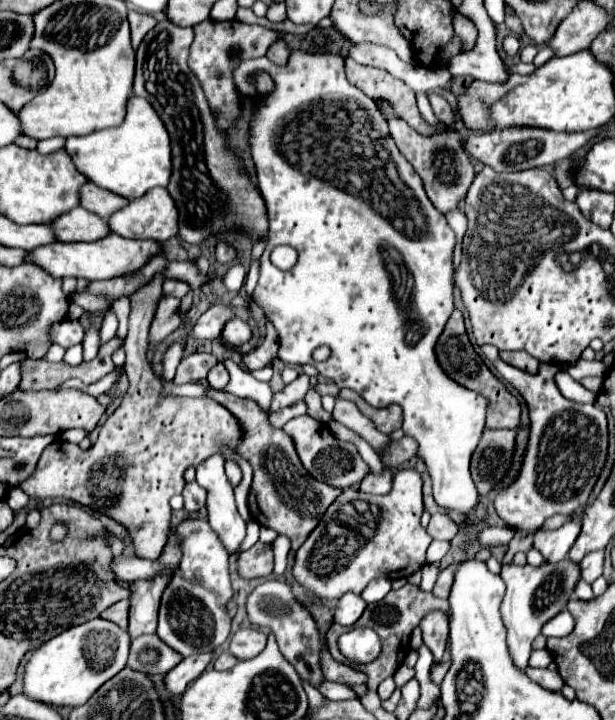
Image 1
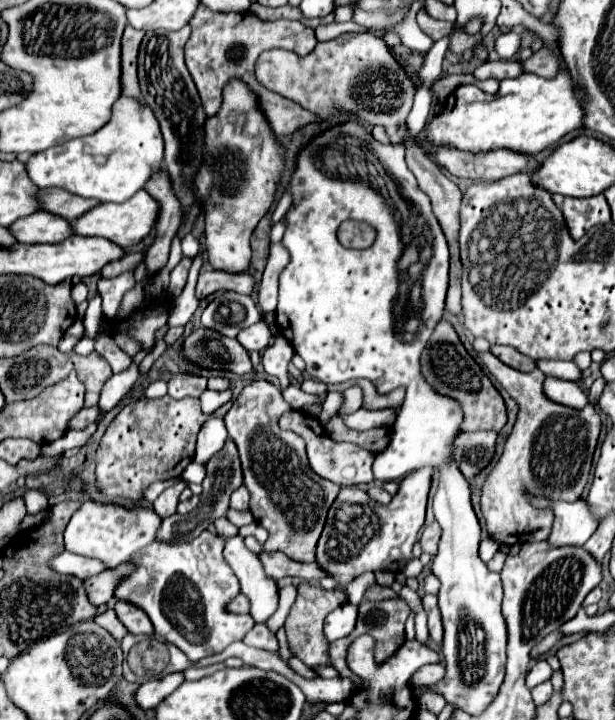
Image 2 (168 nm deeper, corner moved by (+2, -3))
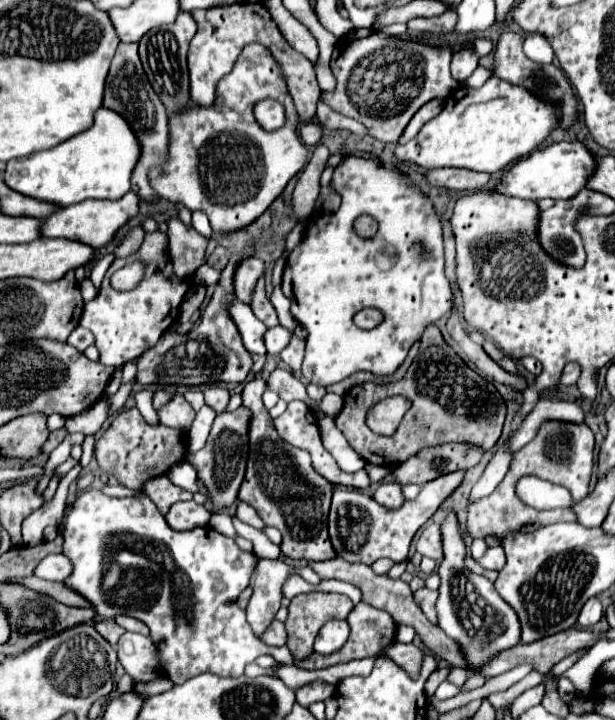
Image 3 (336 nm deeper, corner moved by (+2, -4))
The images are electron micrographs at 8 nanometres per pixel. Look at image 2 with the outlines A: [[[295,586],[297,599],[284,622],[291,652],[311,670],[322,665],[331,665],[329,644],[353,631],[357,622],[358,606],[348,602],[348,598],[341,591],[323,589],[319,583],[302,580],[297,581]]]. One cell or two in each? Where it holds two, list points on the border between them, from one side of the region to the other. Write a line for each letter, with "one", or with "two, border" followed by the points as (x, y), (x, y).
A: two, border (347, 602), (344, 601), (337, 606), (324, 619), (323, 634), (330, 641)

